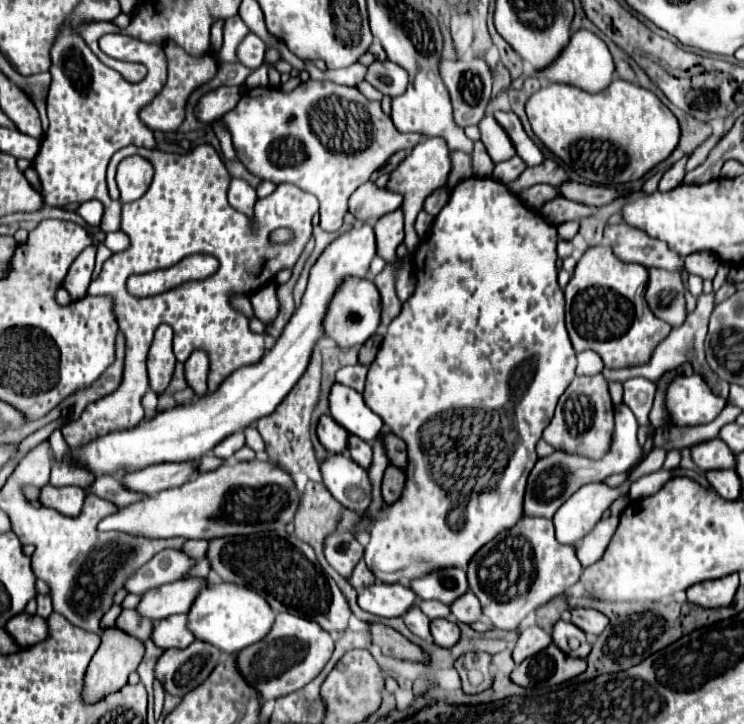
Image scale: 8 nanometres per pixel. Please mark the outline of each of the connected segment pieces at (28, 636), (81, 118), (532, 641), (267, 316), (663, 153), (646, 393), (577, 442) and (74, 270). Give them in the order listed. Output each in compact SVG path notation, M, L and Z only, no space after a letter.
M20 613L18 617L10 619L6 623L6 631L14 637L14 641L18 641L24 647L36 645L44 639L48 639L50 629L44 617L38 615L30 615L30 613Z
M66 29L66 33L62 33L62 37L58 37L58 41L54 43L54 49L50 53L52 55L52 67L50 67L52 85L50 85L50 93L48 93L50 129L48 129L46 137L42 139L40 153L34 159L34 167L42 181L42 197L50 207L66 207L70 203L86 203L86 201L98 199L104 205L104 219L102 219L100 229L108 233L108 231L118 231L118 201L112 201L106 191L106 185L104 185L106 167L108 167L110 157L126 145L138 145L138 147L146 147L146 149L154 147L154 133L140 119L140 111L152 103L152 99L162 91L162 87L166 83L166 57L158 45L142 43L142 41L138 41L130 35L122 35L122 33L104 35L100 39L100 49L106 55L116 57L120 61L144 63L148 67L148 77L144 77L144 81L140 81L140 83L126 81L118 71L114 71L114 69L106 67L102 61L98 61L98 57L88 49L88 45L80 37L76 37L72 31Z
M538 625L526 627L526 629L520 633L520 639L518 639L516 647L514 647L514 653L512 653L514 663L516 663L516 665L522 663L526 657L536 655L538 651L546 649L550 643L552 643L552 637L550 637L544 629L540 629Z
M270 281L270 285L262 285L262 289L250 297L254 317L258 317L266 325L274 323L274 319L278 317L278 311L280 311L280 301L278 301L276 289L278 289L278 285L274 281Z
M618 77L598 93L550 83L530 95L526 115L540 141L594 185L624 185L640 179L674 151L680 137L676 117L652 91Z
M634 377L624 381L624 403L636 415L638 425L648 429L648 437L654 437L654 427L648 421L648 413L654 401L654 391L656 391L656 383L644 377Z
M602 373L578 375L562 393L556 413L550 425L544 429L544 439L562 451L582 453L586 457L602 457L610 447L610 437L614 429L614 409L608 395L608 383Z
M90 245L76 257L76 261L68 269L68 275L64 279L64 289L70 293L72 301L82 299L86 295L86 285L90 283L94 269L94 253L96 249Z

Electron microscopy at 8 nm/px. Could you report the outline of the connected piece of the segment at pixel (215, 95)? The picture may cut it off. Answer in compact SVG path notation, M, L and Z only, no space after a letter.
M220 87L204 95L196 107L198 119L204 123L212 123L214 119L220 119L222 113L228 113L236 105L240 95L242 95L240 87Z

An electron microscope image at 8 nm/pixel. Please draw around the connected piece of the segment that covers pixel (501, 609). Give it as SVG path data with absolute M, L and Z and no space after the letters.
M522 517L514 527L488 541L468 565L468 585L480 599L482 613L504 631L520 627L522 619L540 605L562 595L580 579L582 565L572 545L562 545L554 537L554 525L544 517Z

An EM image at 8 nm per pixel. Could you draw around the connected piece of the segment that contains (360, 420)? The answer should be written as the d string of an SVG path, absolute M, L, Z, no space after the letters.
M338 383L330 391L330 415L348 433L368 443L372 443L380 435L384 425L382 419L364 405L364 399L358 391Z

